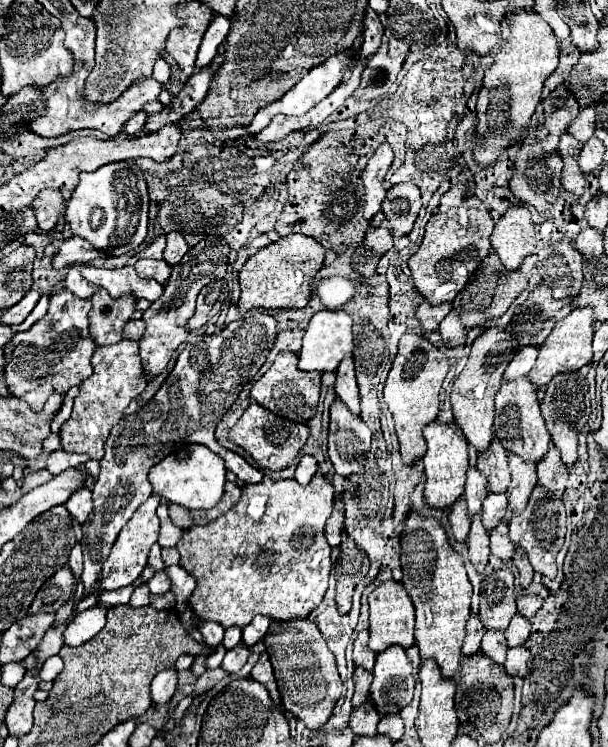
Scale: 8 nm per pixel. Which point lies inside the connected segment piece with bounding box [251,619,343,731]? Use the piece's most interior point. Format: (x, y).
(305, 670)

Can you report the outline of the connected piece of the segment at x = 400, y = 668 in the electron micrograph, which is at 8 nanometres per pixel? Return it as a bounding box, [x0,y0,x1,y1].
[369,645,413,715]

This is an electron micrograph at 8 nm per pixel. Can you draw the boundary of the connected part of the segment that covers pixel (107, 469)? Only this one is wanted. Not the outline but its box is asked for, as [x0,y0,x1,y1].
[81,319,267,607]

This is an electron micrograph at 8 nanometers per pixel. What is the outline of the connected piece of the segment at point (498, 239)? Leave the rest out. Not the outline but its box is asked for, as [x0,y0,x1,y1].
[491,205,535,271]

